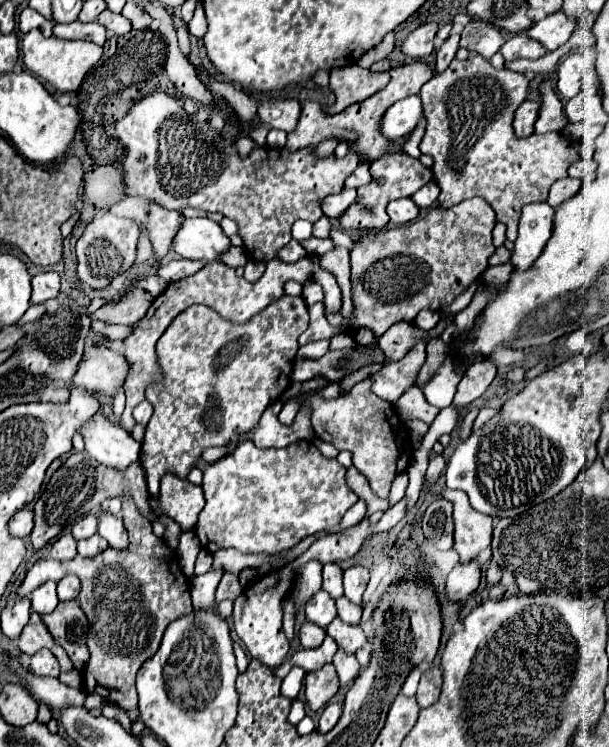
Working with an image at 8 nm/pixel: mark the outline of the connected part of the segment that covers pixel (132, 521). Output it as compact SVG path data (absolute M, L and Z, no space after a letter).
M123 498L123 518L125 518L125 528L129 532L129 548L127 550L113 550L107 548L103 554L95 556L95 558L81 558L75 556L73 560L67 562L57 562L57 560L37 560L31 570L27 572L25 580L19 586L17 598L25 598L29 596L41 582L47 580L55 580L59 582L63 576L67 574L75 574L81 578L81 608L89 618L89 634L87 634L87 644L89 644L89 664L85 666L85 688L87 692L95 692L97 684L109 688L109 690L119 690L123 692L123 696L107 696L109 702L119 704L121 708L125 708L131 716L131 722L137 720L137 692L135 692L135 674L141 668L141 664L153 656L159 648L161 636L165 632L165 628L185 616L193 612L191 606L191 594L189 594L189 578L181 572L179 566L179 558L177 554L167 548L167 544L157 538L151 530L151 520L143 514L139 514L139 510L135 508L131 498Z

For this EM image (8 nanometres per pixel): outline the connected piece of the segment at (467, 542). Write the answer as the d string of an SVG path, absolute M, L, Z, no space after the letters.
M443 492L447 500L453 502L453 518L455 518L455 552L459 554L459 562L471 562L477 554L491 544L493 518L471 508L469 496L465 492Z

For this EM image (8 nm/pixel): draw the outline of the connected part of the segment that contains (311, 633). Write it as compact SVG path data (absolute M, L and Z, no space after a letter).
M305 622L299 630L299 640L303 648L319 648L325 640L325 630L313 622Z

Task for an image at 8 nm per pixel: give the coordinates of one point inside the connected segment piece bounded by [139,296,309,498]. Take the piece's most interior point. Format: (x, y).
(219, 378)

